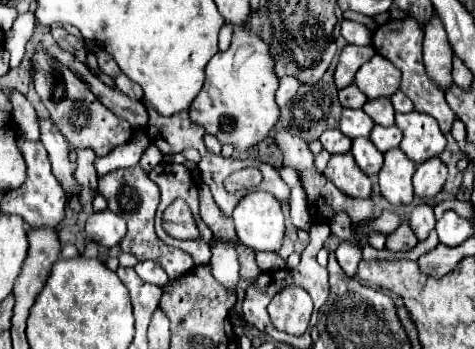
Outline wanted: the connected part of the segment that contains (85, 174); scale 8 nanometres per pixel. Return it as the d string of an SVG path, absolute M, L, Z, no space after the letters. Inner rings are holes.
M69 146L71 150L77 152L77 170L75 170L75 178L79 180L79 184L83 184L85 188L91 188L91 190L97 190L97 170L93 166L95 162L95 152L89 150L89 148L73 148Z

